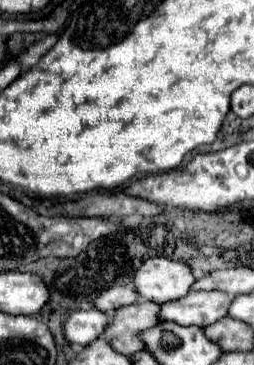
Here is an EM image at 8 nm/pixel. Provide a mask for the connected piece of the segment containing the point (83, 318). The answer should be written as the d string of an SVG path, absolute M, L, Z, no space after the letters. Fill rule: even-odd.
M79 309L69 315L63 325L63 337L69 345L87 345L95 341L107 327L111 317L95 309Z

